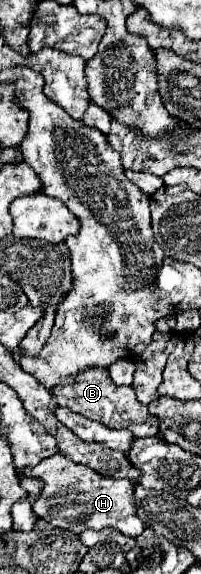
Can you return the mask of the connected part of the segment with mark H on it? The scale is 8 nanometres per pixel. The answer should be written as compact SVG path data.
M61 453L43 459L33 469L25 469L25 475L41 477L45 481L41 497L33 503L33 511L37 517L49 521L53 527L61 527L75 533L81 533L83 529L113 527L129 537L139 537L145 529L145 523L141 523L141 519L137 517L135 495L133 495L135 485L129 479L103 477L101 473L85 465L77 465L69 461Z

